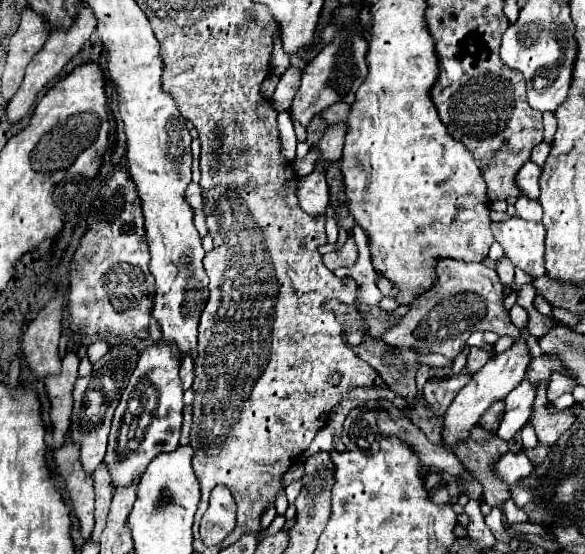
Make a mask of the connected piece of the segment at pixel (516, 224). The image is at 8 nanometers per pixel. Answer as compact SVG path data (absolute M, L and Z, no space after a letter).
M510 217L506 221L492 223L494 239L504 247L504 255L514 267L522 269L530 277L544 277L544 235L542 223Z

